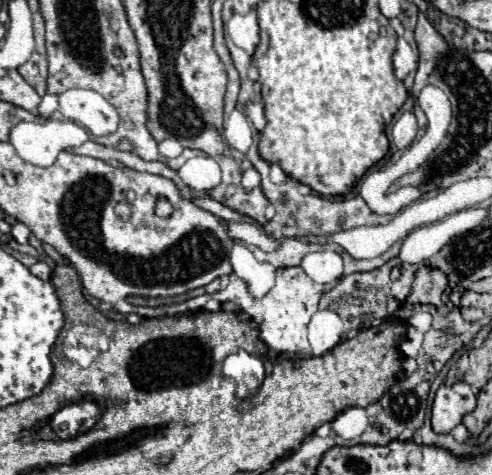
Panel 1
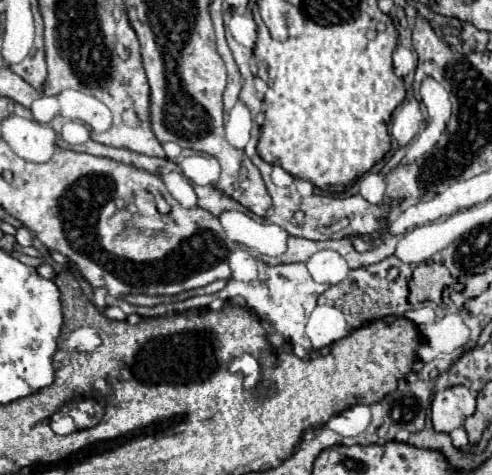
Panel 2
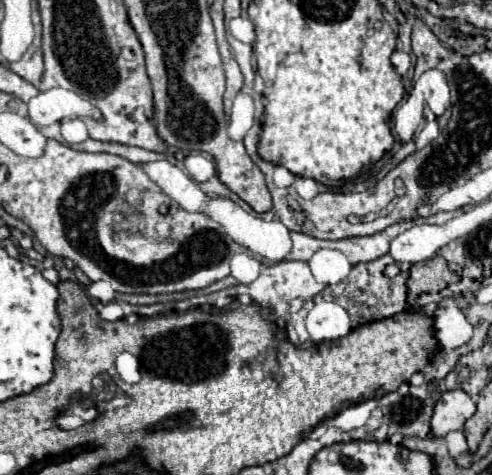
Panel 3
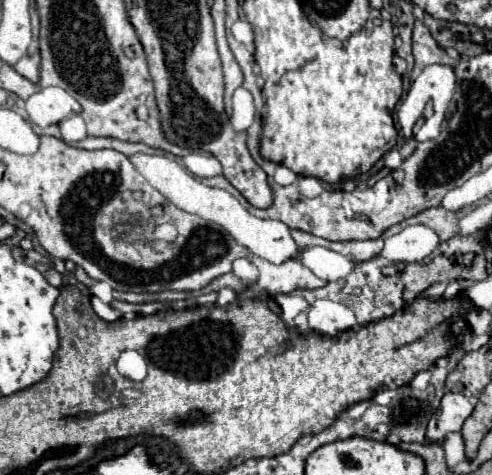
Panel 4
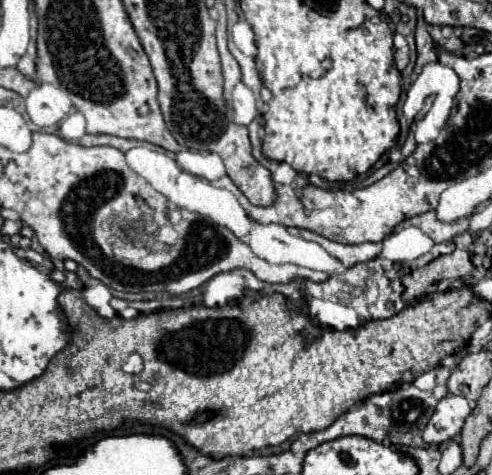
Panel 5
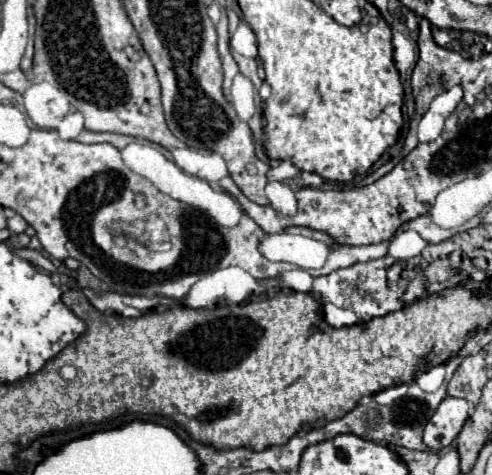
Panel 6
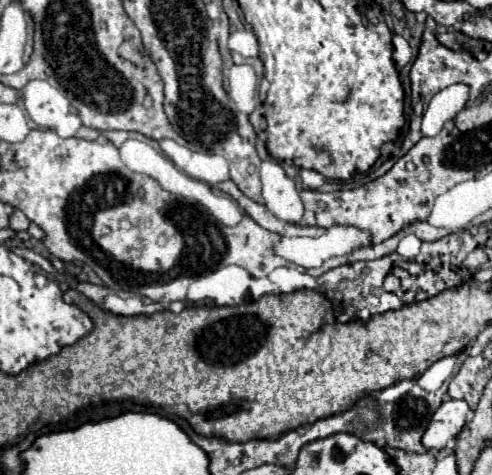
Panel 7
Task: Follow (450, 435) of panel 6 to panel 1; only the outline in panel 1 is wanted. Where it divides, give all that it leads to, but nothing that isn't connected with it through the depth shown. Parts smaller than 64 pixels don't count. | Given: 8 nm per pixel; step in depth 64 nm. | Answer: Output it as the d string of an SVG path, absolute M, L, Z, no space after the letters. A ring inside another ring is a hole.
M464 382L440 386L432 404L432 428L438 434L450 432L466 414L476 408L476 394Z

